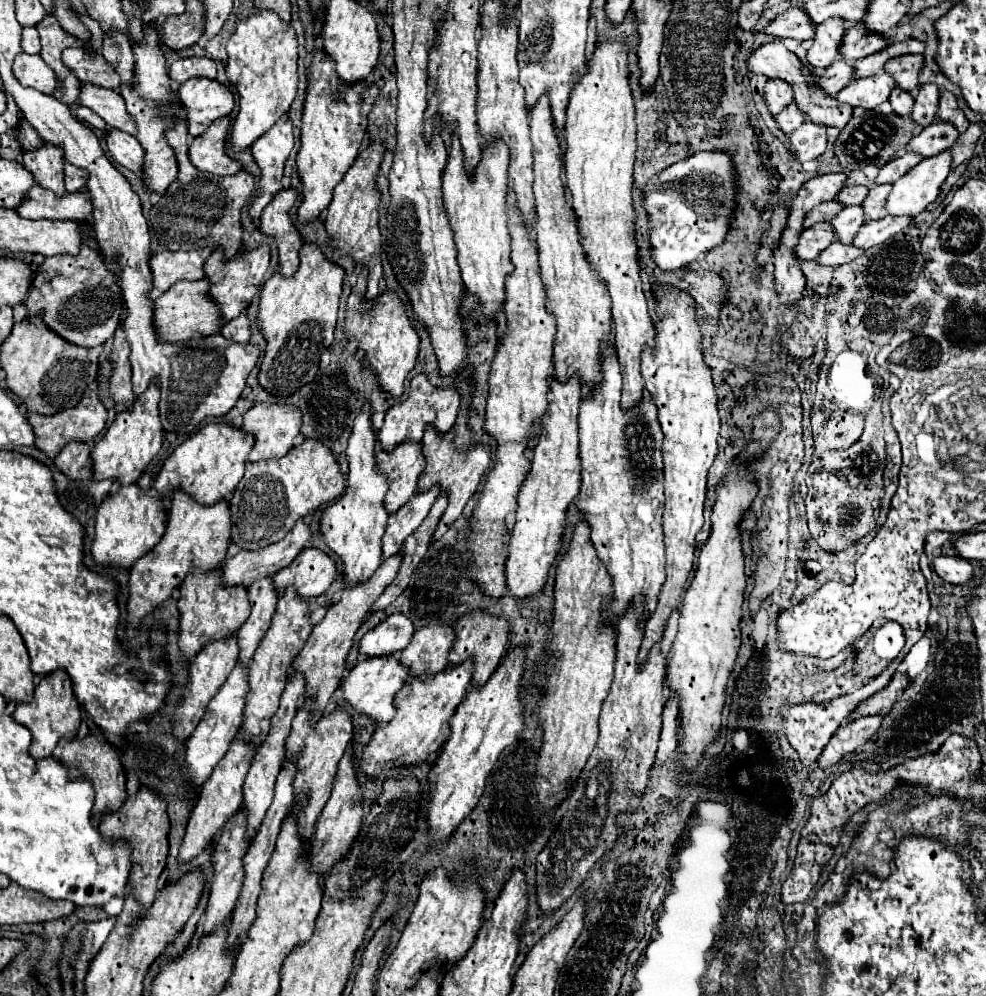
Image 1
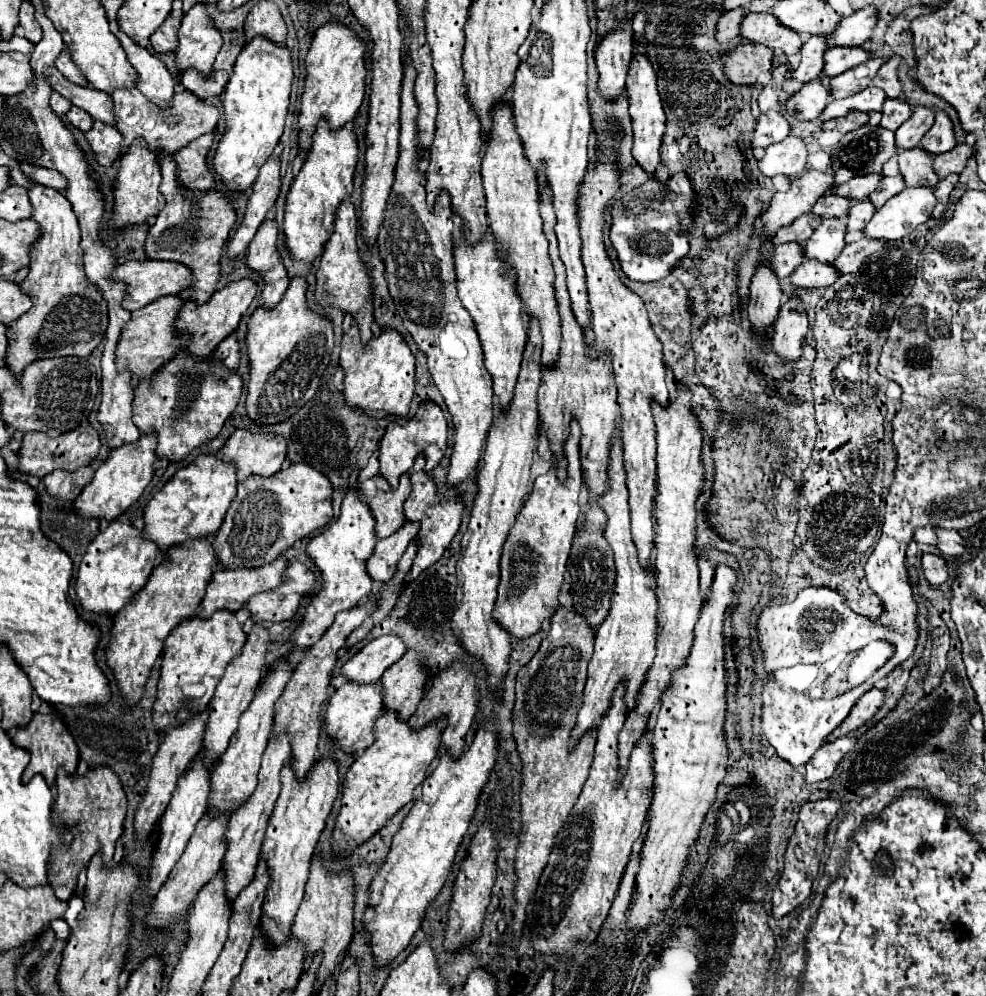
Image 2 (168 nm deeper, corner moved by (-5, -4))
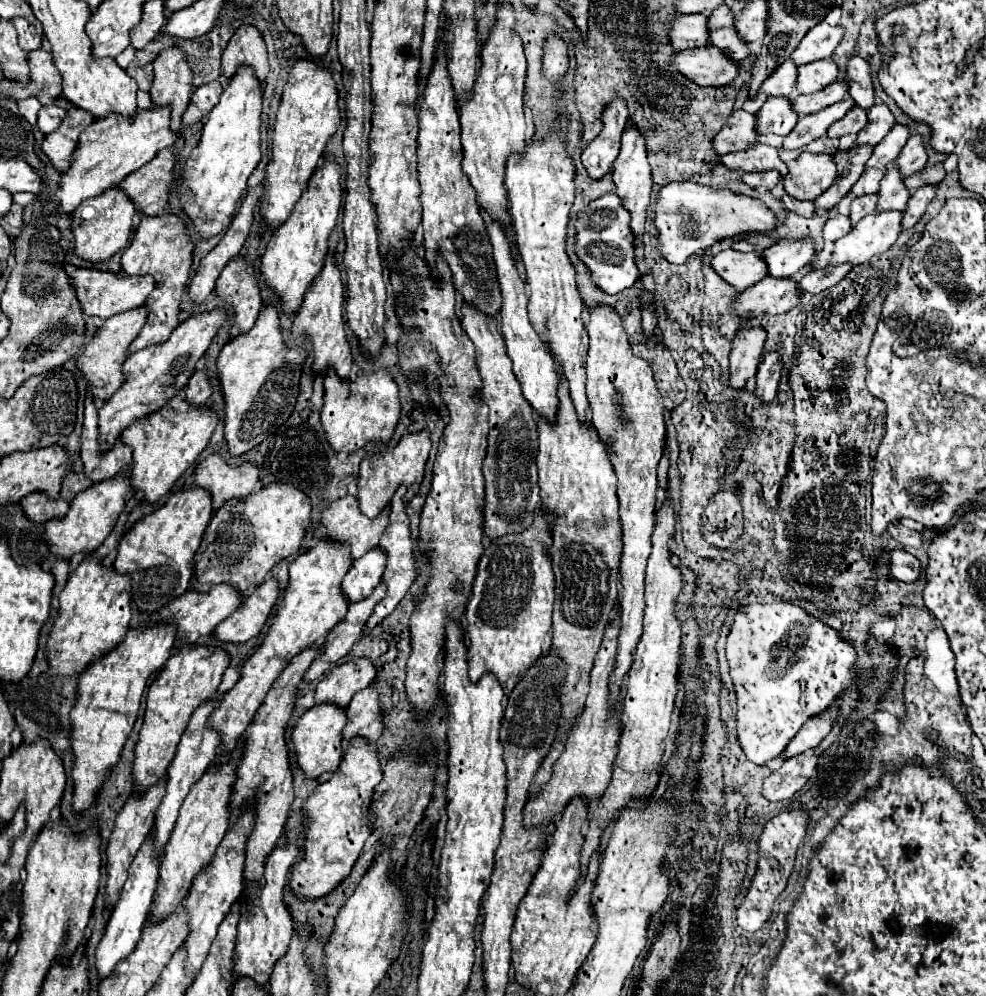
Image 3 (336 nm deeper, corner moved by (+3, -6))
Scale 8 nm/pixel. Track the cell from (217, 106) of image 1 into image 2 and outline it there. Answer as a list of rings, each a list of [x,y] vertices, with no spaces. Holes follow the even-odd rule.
[[[117,89],[111,93],[113,99],[113,115],[115,115],[115,127],[119,133],[123,133],[123,145],[121,155],[127,153],[133,139],[143,139],[147,143],[147,149],[155,155],[169,155],[185,145],[189,141],[215,131],[215,125],[219,121],[219,111],[209,105],[207,101],[201,101],[199,97],[193,97],[191,91],[179,91],[173,97],[173,105],[169,109],[161,109],[153,105],[139,89]]]

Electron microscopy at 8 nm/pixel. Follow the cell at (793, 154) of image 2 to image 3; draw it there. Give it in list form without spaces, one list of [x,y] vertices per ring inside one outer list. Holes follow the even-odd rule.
[[[769,169],[769,171],[751,171],[743,175],[743,181],[749,187],[767,187],[773,189],[779,181],[781,181],[781,173],[777,169]]]

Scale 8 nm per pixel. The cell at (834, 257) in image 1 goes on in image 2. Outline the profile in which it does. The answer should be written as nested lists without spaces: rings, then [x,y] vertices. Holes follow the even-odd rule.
[[[805,261],[797,269],[797,273],[789,277],[789,281],[793,287],[799,287],[799,289],[819,289],[819,287],[833,285],[837,277],[839,275],[837,275],[837,269],[833,269],[833,265],[819,263],[819,261]]]

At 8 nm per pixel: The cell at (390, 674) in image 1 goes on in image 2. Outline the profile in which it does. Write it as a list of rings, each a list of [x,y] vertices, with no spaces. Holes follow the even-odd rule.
[[[345,683],[341,685],[329,699],[323,723],[325,723],[325,733],[345,751],[345,753],[359,753],[367,749],[373,743],[373,723],[377,717],[381,717],[383,707],[381,707],[381,685],[357,685],[357,683]]]

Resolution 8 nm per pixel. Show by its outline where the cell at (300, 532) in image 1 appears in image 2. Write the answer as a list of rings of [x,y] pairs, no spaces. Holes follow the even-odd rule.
[[[281,555],[277,561],[273,561],[271,565],[265,565],[265,567],[259,567],[259,569],[227,569],[227,571],[215,571],[213,573],[213,579],[209,581],[207,585],[207,593],[201,601],[201,619],[209,619],[215,611],[219,609],[225,609],[225,611],[239,611],[247,599],[255,593],[261,593],[261,591],[267,591],[267,589],[273,589],[273,587],[279,587],[281,585],[281,575],[283,571],[287,569],[287,561],[285,561],[285,555]]]

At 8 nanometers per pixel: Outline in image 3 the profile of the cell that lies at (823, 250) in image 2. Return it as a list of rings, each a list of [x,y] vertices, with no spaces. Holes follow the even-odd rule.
[[[811,237],[785,239],[763,251],[769,261],[769,275],[773,277],[799,277],[803,275],[815,255],[815,241]]]

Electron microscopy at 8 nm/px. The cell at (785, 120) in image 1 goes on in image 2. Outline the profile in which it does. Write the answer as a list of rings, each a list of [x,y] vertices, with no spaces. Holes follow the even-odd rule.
[[[777,111],[761,113],[755,123],[751,149],[765,149],[771,143],[783,141],[787,135],[789,135],[789,123],[785,121],[783,113]]]

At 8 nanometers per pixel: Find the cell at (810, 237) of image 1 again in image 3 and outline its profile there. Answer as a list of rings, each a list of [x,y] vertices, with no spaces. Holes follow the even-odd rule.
[[[725,249],[711,259],[713,269],[737,291],[745,291],[769,275],[761,253],[739,253]]]

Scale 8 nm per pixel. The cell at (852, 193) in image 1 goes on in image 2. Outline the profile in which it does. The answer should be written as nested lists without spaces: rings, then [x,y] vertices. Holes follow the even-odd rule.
[[[827,193],[827,195],[823,195],[815,205],[813,205],[813,209],[811,209],[815,215],[819,215],[819,217],[839,217],[839,219],[843,219],[843,217],[847,217],[847,213],[849,213],[849,199],[845,199],[845,197],[839,197],[839,195],[833,195],[833,193]]]

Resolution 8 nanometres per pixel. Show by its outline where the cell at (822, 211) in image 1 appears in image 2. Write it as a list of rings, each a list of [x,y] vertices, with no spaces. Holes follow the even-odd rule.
[[[807,213],[805,217],[799,217],[797,221],[793,221],[793,225],[785,227],[785,229],[779,229],[775,235],[773,235],[773,245],[781,245],[781,243],[803,243],[805,239],[811,237],[813,229],[821,223],[821,217],[813,215],[813,213]]]

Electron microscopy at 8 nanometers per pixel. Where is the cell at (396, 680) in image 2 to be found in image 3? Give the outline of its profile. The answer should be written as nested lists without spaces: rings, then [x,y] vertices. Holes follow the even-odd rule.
[[[369,685],[361,689],[347,705],[347,715],[349,715],[349,723],[345,729],[345,737],[361,735],[371,743],[375,743],[385,729],[377,687]]]

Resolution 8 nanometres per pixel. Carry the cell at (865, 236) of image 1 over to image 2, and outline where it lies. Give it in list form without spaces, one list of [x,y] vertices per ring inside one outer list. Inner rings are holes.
[[[861,239],[855,243],[849,243],[839,255],[837,259],[831,263],[839,275],[847,275],[847,273],[857,273],[859,267],[863,265],[863,261],[873,255],[875,251],[879,251],[883,247],[883,241],[873,241],[873,239]]]

